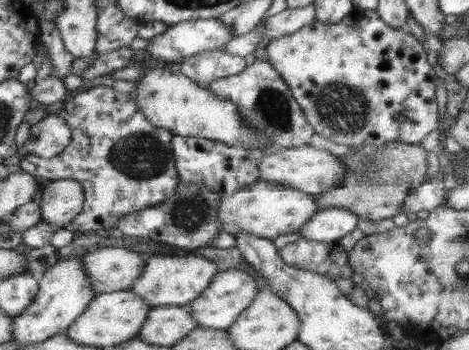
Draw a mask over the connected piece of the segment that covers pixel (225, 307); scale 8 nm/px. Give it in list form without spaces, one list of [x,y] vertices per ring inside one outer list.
[[[234,268],[232,271],[224,271],[222,277],[216,274],[211,286],[188,306],[194,318],[200,322],[200,327],[228,330],[236,323],[236,319],[254,303],[256,295],[259,295],[258,291],[260,287],[254,275]]]

